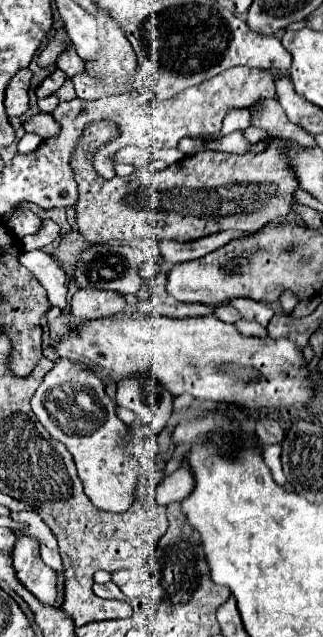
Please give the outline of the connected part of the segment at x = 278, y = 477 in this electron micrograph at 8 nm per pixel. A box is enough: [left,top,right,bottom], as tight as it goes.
[262,445,286,487]

